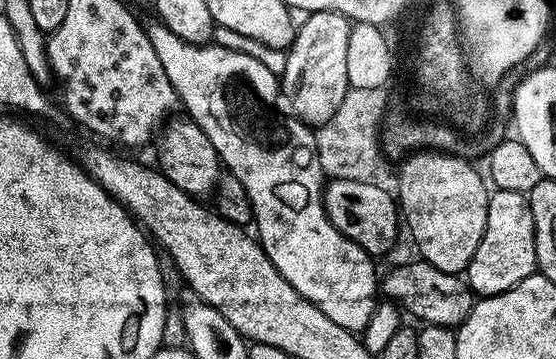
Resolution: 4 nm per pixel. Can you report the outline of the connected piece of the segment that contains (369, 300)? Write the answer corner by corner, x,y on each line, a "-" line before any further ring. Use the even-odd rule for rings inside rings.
153,22
145,24
148,41
152,41
156,57
160,57
164,73
168,73
168,81
178,95
179,104
183,108
186,106
185,114
204,129
204,137
212,141
212,149
216,149
221,166
244,185
254,207
253,226
258,227
256,238
268,261
276,265
280,277
291,283
296,293
321,309
324,317
336,321
336,325
344,329
361,333
380,302
380,271
378,275
375,260
364,248
344,237
344,233
332,225
324,202
324,174
317,156
315,132
311,124
303,123
290,110
282,93
281,78
274,75
272,69
260,65
256,57
248,57
248,53
236,53
236,49
217,45
189,43
176,37
168,25

